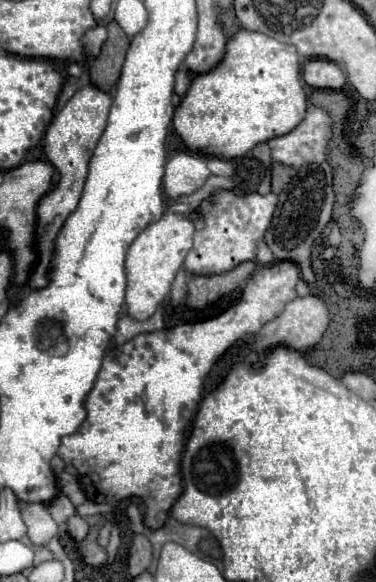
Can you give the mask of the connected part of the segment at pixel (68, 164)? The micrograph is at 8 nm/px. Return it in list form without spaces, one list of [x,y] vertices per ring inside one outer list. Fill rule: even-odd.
[[[87,84],[83,88],[79,88],[71,100],[65,104],[65,108],[53,118],[51,126],[47,128],[45,140],[43,140],[43,150],[49,158],[49,162],[59,170],[61,180],[59,184],[47,192],[37,208],[37,250],[39,250],[39,264],[35,266],[33,274],[31,274],[31,288],[41,288],[47,284],[47,270],[51,268],[51,256],[53,256],[53,244],[57,238],[57,232],[61,230],[61,226],[65,224],[67,216],[77,208],[83,186],[85,186],[85,178],[87,178],[87,164],[93,156],[93,150],[105,130],[107,124],[107,114],[109,114],[109,106],[111,106],[111,94],[99,90],[93,84]]]

